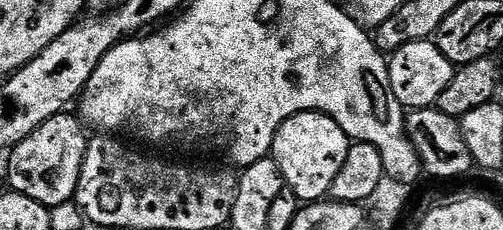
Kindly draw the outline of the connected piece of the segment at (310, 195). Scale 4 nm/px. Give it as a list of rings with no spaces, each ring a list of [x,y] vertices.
[[[303,111],[280,126],[270,155],[276,160],[287,190],[307,205],[323,200],[331,192],[334,177],[338,177],[342,165],[346,165],[349,146],[348,134],[330,116],[320,111]]]

